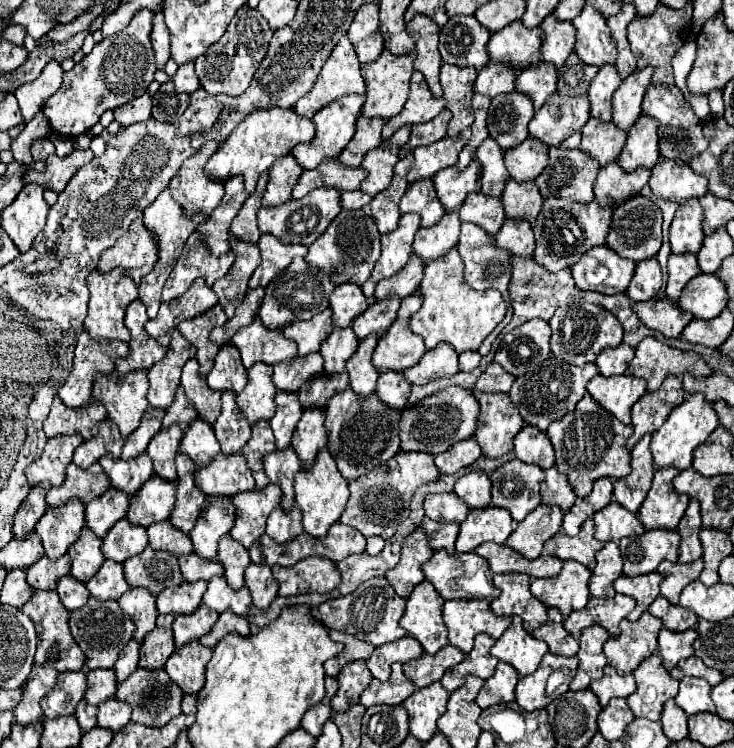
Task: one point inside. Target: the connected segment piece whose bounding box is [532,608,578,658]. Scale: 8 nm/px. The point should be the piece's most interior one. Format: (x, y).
(561, 643)

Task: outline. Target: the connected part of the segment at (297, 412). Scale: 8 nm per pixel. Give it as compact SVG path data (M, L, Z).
M278 392L276 394L276 414L270 420L278 450L286 450L290 446L290 438L292 438L292 432L300 416L302 416L302 408L298 404L298 396L294 392Z

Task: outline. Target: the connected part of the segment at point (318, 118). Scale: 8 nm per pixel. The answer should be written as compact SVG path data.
M350 94L350 96L342 96L330 104L326 104L322 110L318 110L312 118L314 126L316 126L316 136L314 140L306 142L306 144L298 144L294 150L292 150L292 156L296 158L296 162L304 168L304 170L314 170L318 168L324 160L332 160L332 158L338 158L340 152L344 150L344 146L350 142L350 138L354 136L354 128L356 128L356 118L358 118L358 112L360 112L360 106L364 104L366 96L356 96L356 94Z

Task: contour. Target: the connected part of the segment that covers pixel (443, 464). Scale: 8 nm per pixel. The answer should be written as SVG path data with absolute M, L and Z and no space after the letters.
M468 438L464 442L454 444L452 448L448 448L444 454L436 456L436 466L440 470L440 474L448 476L448 474L458 474L460 470L468 468L470 464L474 464L478 458L482 456L480 446L476 444L474 438Z

